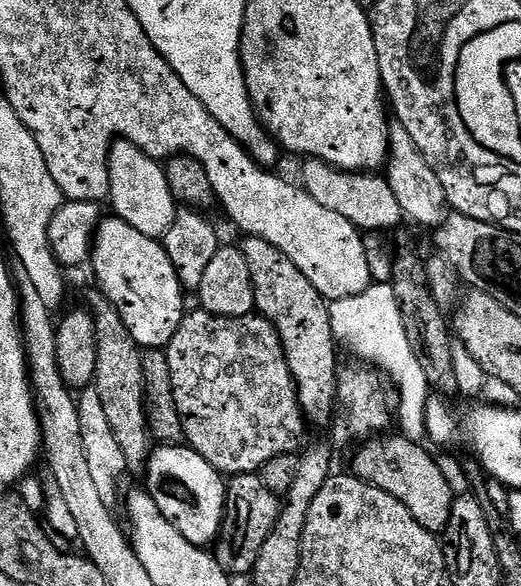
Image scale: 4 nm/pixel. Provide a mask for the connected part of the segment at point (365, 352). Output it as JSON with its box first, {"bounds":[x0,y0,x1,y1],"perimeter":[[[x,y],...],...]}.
{"bounds":[329,282,431,441],"perimeter":[[[388,282],[379,283],[358,295],[332,300],[329,303],[331,329],[337,341],[344,346],[346,343],[362,364],[384,373],[387,379],[389,374],[388,382],[397,386],[397,395],[401,398],[401,404],[395,407],[396,422],[401,422],[400,434],[421,441],[426,438],[425,410],[431,388],[423,365],[419,365],[419,357],[415,357],[411,349],[411,341],[407,341],[407,329],[403,329],[403,317],[393,288]]]}

